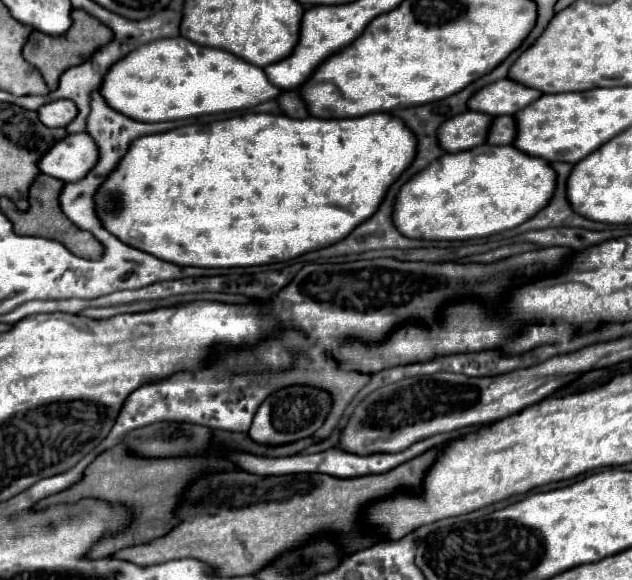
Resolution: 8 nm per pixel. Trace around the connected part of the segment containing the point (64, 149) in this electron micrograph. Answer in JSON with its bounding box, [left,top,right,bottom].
[38,133,96,183]

